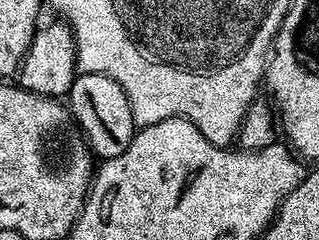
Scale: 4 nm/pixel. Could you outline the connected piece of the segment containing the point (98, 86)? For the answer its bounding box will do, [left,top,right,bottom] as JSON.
[67,72,135,161]

